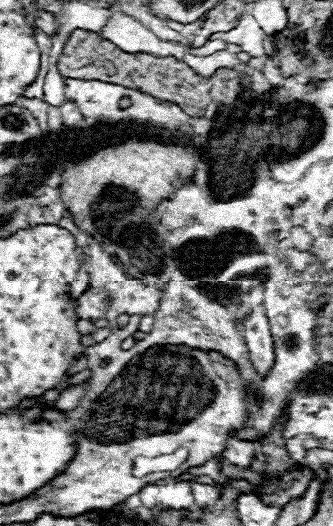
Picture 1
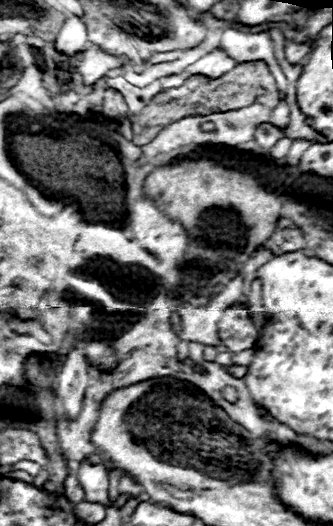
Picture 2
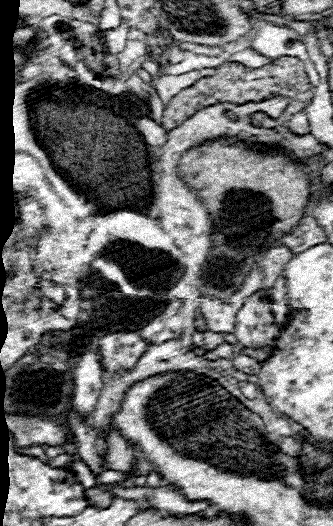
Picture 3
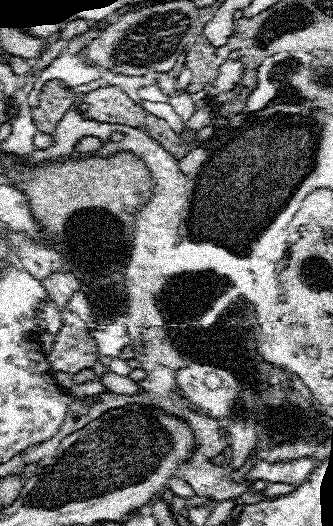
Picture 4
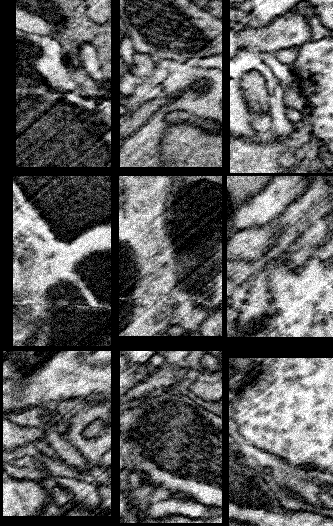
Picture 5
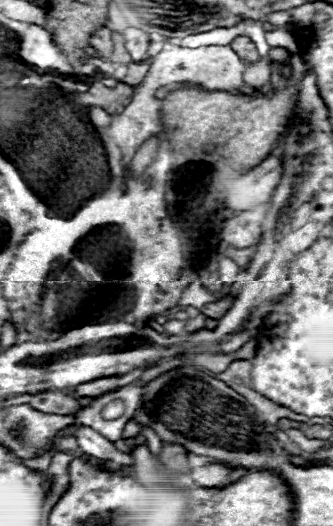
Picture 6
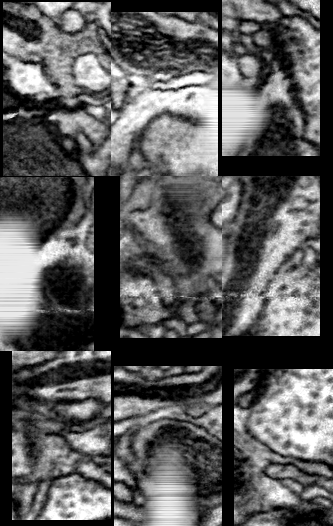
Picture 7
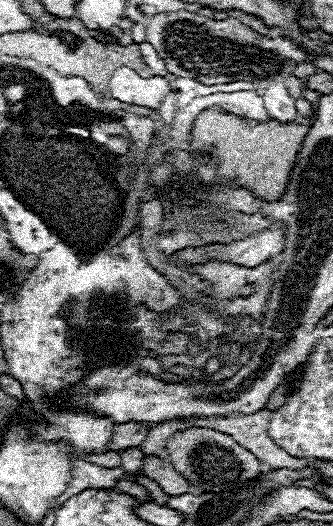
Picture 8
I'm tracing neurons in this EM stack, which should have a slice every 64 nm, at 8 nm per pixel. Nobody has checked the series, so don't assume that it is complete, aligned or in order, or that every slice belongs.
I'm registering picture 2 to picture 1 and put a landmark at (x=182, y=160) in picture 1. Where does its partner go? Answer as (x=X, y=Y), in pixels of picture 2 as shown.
(x=155, y=188)

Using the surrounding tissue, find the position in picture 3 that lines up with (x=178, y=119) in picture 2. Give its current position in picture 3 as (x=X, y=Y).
(x=211, y=109)

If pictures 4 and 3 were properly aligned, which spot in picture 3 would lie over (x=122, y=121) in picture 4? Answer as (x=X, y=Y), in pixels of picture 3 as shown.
(x=220, y=95)

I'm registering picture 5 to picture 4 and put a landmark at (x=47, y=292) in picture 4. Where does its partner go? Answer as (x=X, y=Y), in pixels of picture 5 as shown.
(x=251, y=270)

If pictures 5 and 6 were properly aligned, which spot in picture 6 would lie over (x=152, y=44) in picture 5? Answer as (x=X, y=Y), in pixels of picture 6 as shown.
(x=143, y=19)

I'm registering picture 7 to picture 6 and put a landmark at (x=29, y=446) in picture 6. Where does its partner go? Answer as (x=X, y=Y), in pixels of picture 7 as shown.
(x=21, y=467)

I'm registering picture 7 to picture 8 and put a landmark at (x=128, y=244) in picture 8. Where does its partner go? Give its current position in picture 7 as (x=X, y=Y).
(x=74, y=229)

